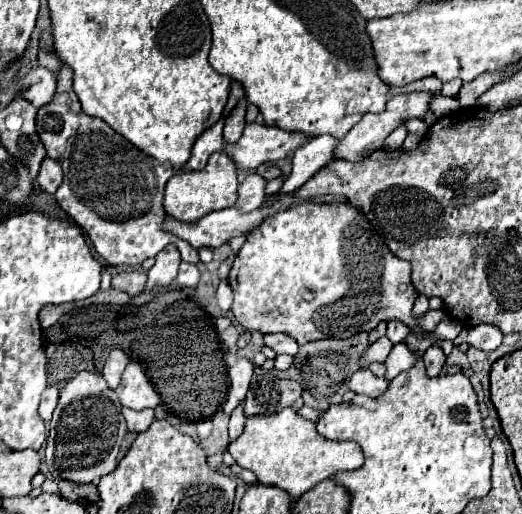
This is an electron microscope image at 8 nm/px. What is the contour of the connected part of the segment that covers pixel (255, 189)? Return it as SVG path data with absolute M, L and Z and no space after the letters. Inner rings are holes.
M248 174L238 188L236 206L240 206L244 212L250 212L250 210L262 206L266 200L264 188L266 188L266 178L262 178L260 174Z

